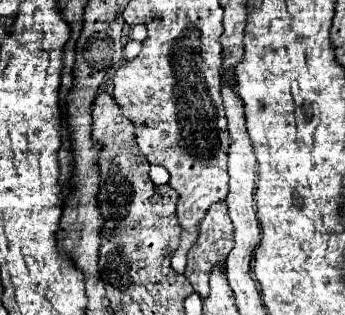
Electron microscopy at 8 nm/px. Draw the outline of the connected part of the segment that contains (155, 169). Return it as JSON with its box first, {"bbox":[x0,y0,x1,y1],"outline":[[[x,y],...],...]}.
{"bbox":[150,166,170,185],"outline":[[[150,166],[150,178],[154,184],[163,185],[168,183],[170,175],[166,168],[160,168],[160,166]]]}

